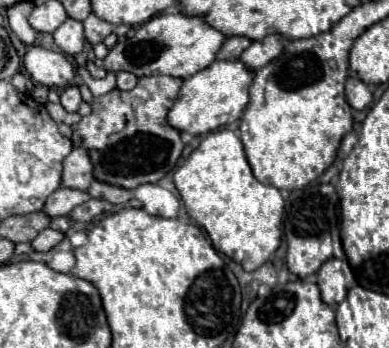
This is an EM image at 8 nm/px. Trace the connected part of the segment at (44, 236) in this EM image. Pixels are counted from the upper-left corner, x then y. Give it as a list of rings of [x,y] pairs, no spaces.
[[[47,228],[47,230],[41,230],[35,240],[31,240],[31,246],[33,246],[33,250],[37,250],[37,252],[49,252],[49,250],[51,250],[53,246],[57,246],[61,240],[63,240],[63,234],[61,234],[61,232]]]

